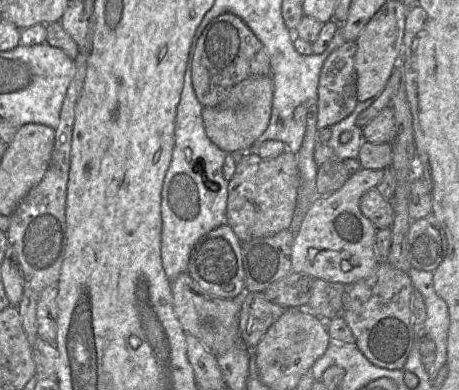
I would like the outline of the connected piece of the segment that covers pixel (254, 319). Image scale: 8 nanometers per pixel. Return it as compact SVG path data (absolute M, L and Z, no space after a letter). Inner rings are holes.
M245 292L234 299L240 300L239 335L246 347L254 349L268 328L287 308L265 298L263 292Z

